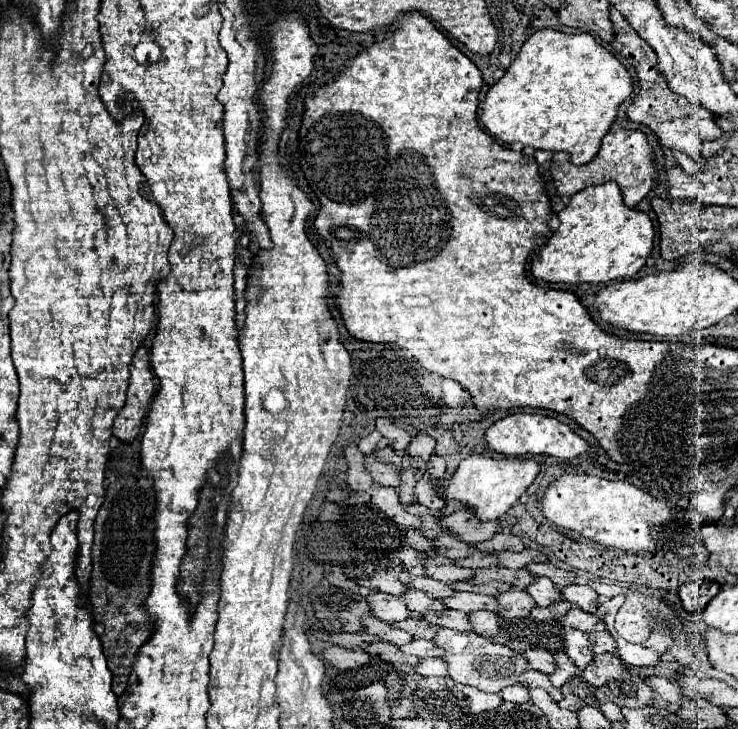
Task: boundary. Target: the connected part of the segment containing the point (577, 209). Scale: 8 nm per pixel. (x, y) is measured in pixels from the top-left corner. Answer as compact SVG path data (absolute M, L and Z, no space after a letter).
M609 181L603 185L587 187L573 195L563 211L559 211L559 229L551 235L551 239L541 247L533 261L531 261L531 273L535 279L541 279L545 283L609 283L609 281L621 281L631 279L639 273L639 269L645 265L651 249L653 249L653 223L647 213L641 213L637 209L629 209L623 203L623 195L617 187L617 183Z

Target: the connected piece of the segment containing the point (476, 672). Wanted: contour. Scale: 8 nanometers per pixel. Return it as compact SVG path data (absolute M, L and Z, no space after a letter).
M439 629L433 643L445 651L443 661L449 661L451 675L455 669L453 665L457 665L457 683L477 687L479 691L499 693L503 687L515 685L519 675L529 669L527 661L523 659L521 653L517 653L505 645L497 645L497 643L489 641L487 637L475 635L473 631L461 633L461 631L451 631L451 629Z

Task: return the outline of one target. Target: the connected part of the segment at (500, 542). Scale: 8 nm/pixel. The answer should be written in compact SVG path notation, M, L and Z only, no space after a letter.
M497 533L495 537L487 539L487 541L481 541L475 545L477 551L483 551L483 553L493 553L493 551L501 551L501 549L507 549L507 551L523 551L523 543L519 537L511 535L511 533Z

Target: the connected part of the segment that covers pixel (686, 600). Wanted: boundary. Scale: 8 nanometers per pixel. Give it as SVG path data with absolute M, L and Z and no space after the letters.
M699 581L699 583L685 583L679 589L679 599L685 611L701 613L707 609L707 603L721 591L721 585L715 581Z

